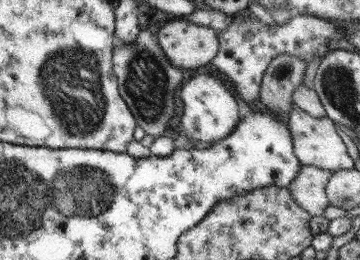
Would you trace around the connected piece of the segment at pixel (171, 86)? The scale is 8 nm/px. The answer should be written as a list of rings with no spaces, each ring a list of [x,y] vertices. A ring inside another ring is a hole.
[[[140,30],[136,42],[129,45],[120,44],[120,40],[115,40],[111,55],[120,96],[132,111],[137,126],[150,136],[161,137],[168,130],[170,120],[174,118],[174,94],[184,80],[181,68],[169,62],[150,30]]]

